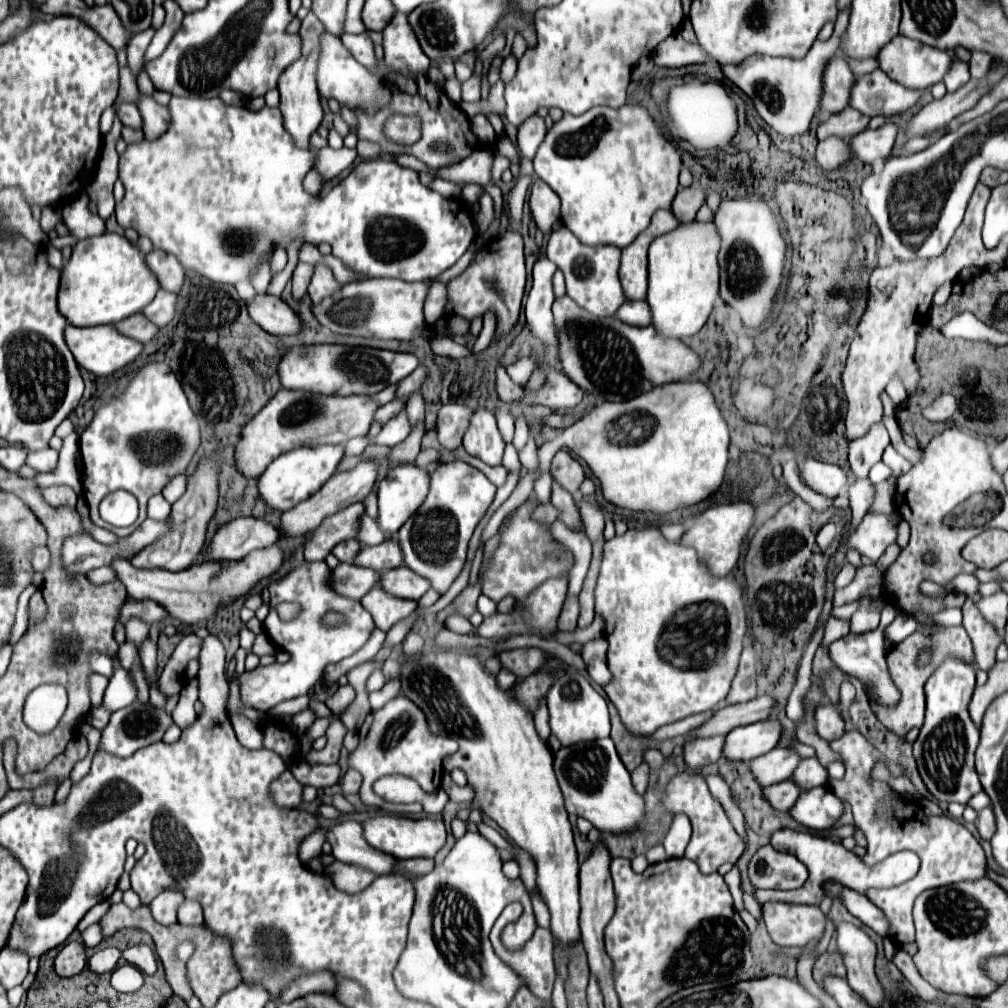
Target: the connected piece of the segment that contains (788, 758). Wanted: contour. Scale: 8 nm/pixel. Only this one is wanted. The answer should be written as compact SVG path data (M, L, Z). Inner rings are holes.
M774 748L768 754L750 760L748 770L760 786L770 786L788 780L798 764L800 756L796 756L796 752L788 748Z

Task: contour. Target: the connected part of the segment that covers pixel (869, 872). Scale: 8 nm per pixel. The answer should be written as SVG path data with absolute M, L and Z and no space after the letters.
M780 830L776 834L772 834L772 840L770 844L776 848L776 850L782 850L782 852L788 852L788 854L794 854L796 858L800 858L802 864L806 864L810 876L806 880L806 884L798 890L756 890L754 892L754 898L756 902L762 906L766 902L788 902L788 904L812 904L812 906L820 906L822 898L824 898L824 890L822 890L822 884L826 880L836 880L840 884L846 884L850 886L852 890L858 890L858 892L866 892L868 888L892 888L896 884L902 884L906 880L910 880L918 868L920 868L920 860L914 852L898 852L898 854L892 854L890 858L874 864L874 866L868 866L860 860L860 856L856 856L854 852L846 850L840 842L832 842L830 838L820 838L820 836L814 836L810 832L794 832L794 830Z

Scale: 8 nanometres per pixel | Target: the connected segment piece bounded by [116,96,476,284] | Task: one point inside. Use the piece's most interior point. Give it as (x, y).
(223, 182)

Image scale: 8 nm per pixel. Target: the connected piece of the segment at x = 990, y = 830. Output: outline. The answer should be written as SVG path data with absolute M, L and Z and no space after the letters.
M990 806L978 812L976 828L978 828L978 832L980 832L980 836L984 840L990 840L994 836L994 832L996 832L996 818L994 818L994 812L992 812Z

